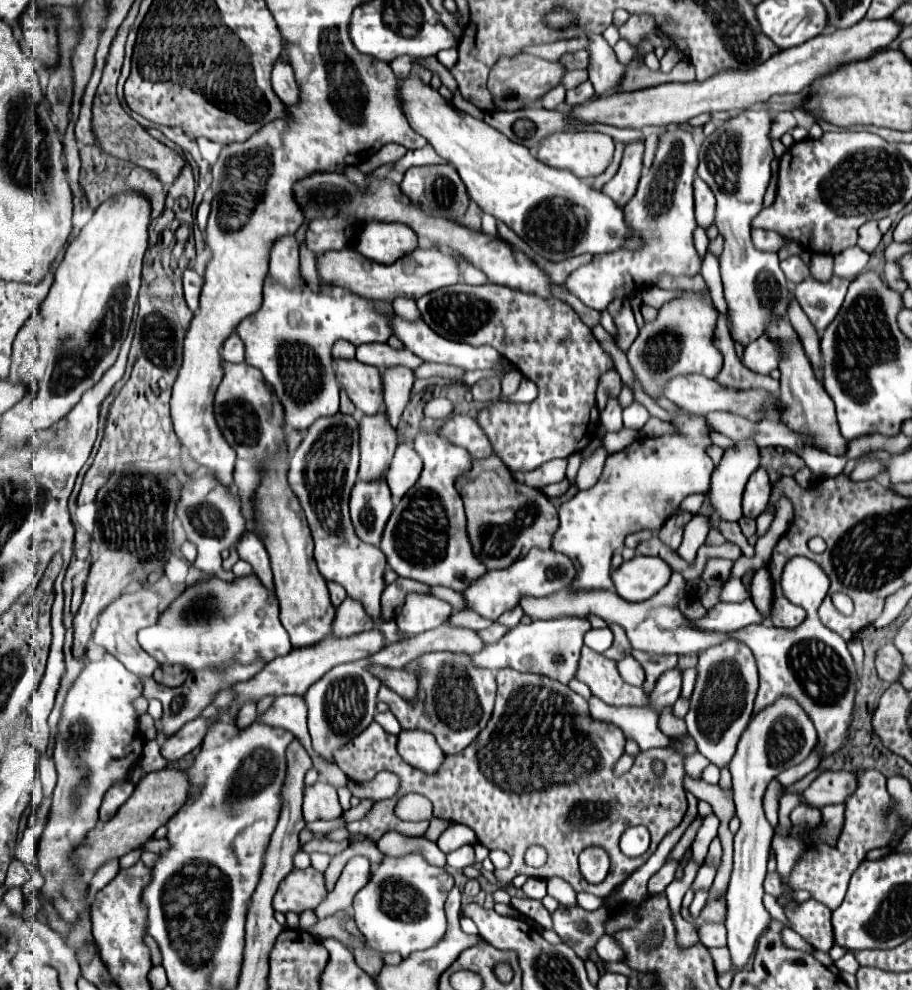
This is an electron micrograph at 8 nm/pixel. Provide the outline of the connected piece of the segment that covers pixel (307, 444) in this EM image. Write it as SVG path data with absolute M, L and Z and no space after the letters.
M336 413L314 421L308 427L296 453L290 457L288 483L296 493L296 497L300 499L300 505L308 517L318 571L326 581L340 583L346 589L348 597L354 597L366 605L368 613L380 625L382 635L390 645L400 641L402 637L394 621L386 625L378 621L380 595L384 589L382 575L386 567L386 557L380 553L378 547L366 545L358 541L358 537L354 537L354 527L348 513L348 497L356 483L356 473L358 473L358 455L360 455L358 445L360 445L360 433L358 433L358 423L352 423L352 415Z

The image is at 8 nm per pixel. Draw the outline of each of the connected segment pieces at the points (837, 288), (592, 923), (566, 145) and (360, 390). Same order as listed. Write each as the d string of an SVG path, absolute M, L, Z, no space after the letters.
M810 275L796 285L794 297L798 297L798 303L802 305L804 313L810 317L810 323L816 327L818 333L822 333L834 321L846 297L848 285L850 281L836 275L826 283Z
M558 907L552 913L554 931L570 945L580 959L588 957L588 951L604 935L602 923L608 919L610 909L602 907L598 911L584 911L582 907Z
M576 131L576 133L552 133L548 135L536 153L536 159L546 163L548 167L568 169L576 177L596 177L606 171L614 155L614 141L612 137L596 131Z
M336 359L336 375L348 397L364 415L376 415L384 409L384 383L376 367L358 363L356 359Z

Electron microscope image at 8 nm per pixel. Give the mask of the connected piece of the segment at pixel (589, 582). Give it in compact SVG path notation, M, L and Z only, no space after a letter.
M682 415L676 417L674 423L680 429L680 435L662 435L662 437L644 437L628 445L626 449L608 455L604 463L604 471L600 481L586 489L578 491L572 499L564 501L558 509L560 513L560 527L556 529L552 537L552 549L556 553L566 555L572 565L576 567L576 577L570 583L570 589L574 591L612 591L612 581L610 581L610 559L612 553L624 545L626 533L640 531L640 529L660 529L662 523L678 509L678 505L694 493L708 493L710 487L710 473L714 471L714 463L708 457L706 449L710 445L710 439L706 433L710 427L706 425L704 417L698 415Z

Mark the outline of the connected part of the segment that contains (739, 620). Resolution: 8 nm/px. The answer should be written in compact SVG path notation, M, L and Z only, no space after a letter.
M744 599L742 603L718 603L714 605L704 617L690 621L698 629L716 631L716 633L730 633L752 623L762 623L760 613L756 611L752 599Z

